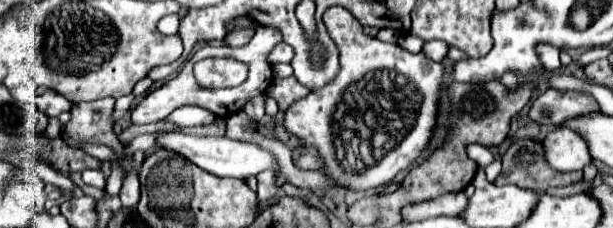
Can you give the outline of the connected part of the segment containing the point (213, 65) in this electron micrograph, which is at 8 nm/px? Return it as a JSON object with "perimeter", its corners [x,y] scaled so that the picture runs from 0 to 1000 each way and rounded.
{"perimeter":[[[333,254],[316,281],[316,333],[333,386],[392,377],[405,333],[405,281],[382,254]]]}

